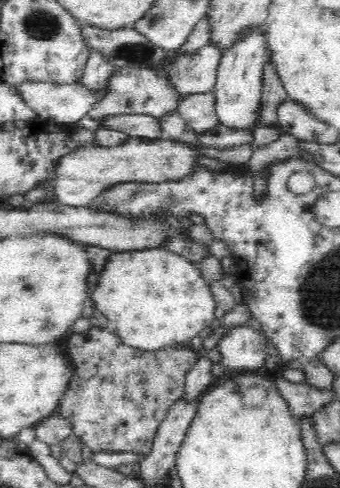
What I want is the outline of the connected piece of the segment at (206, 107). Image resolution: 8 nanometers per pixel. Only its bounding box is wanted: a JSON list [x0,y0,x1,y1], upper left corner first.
[175,93,217,134]

